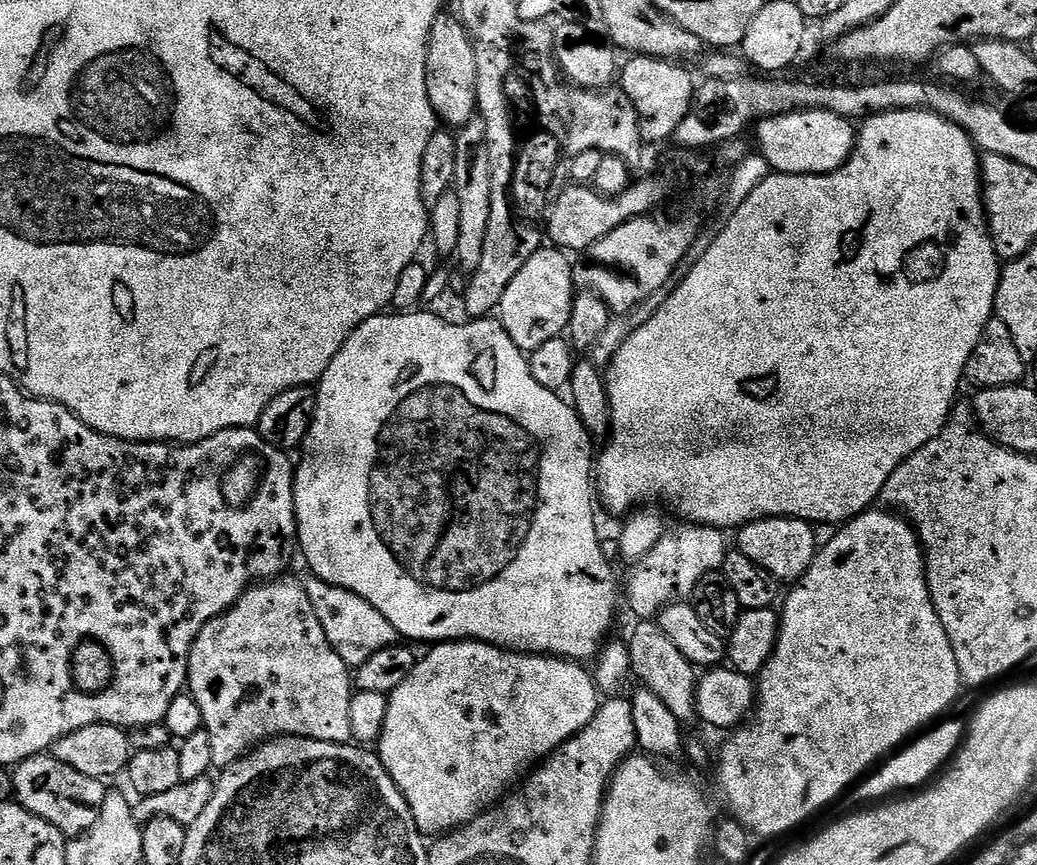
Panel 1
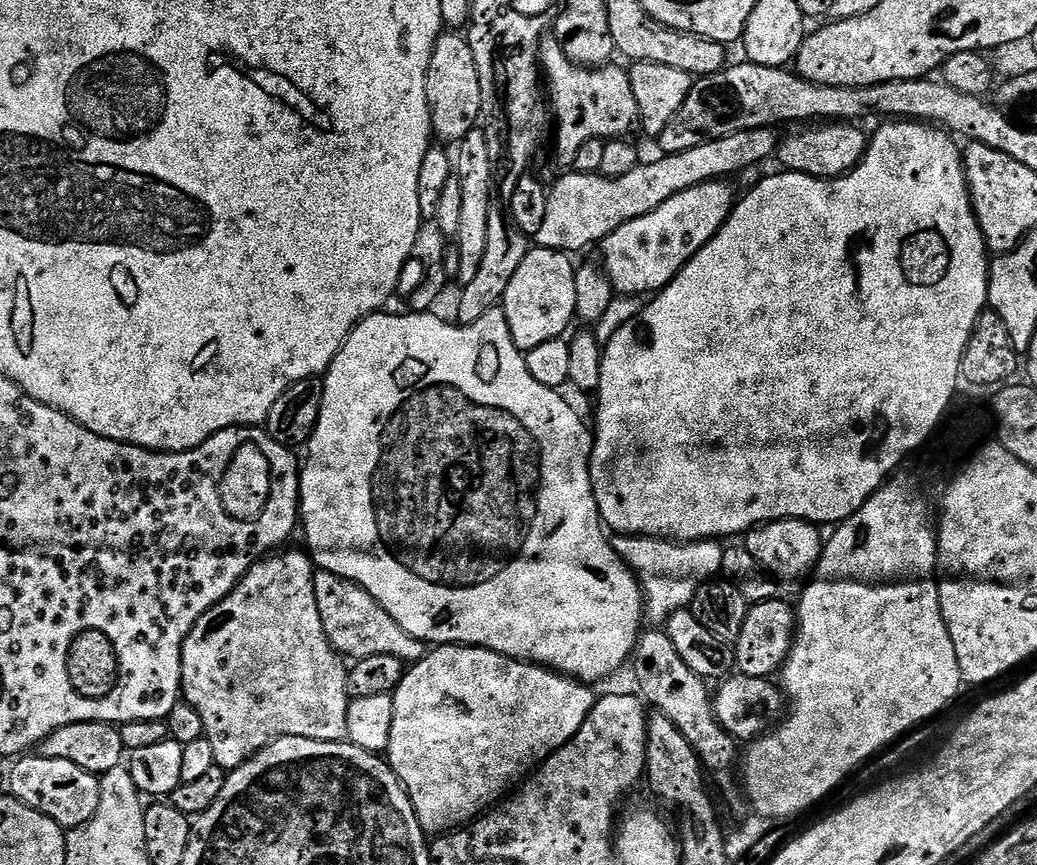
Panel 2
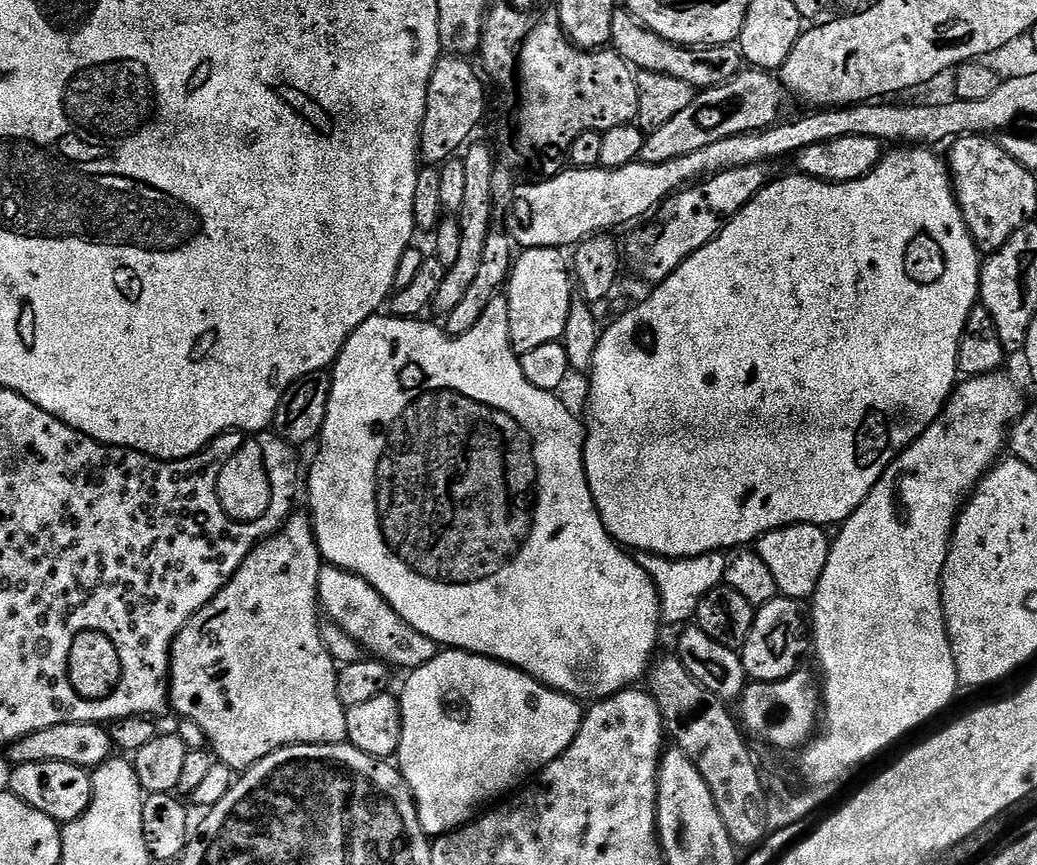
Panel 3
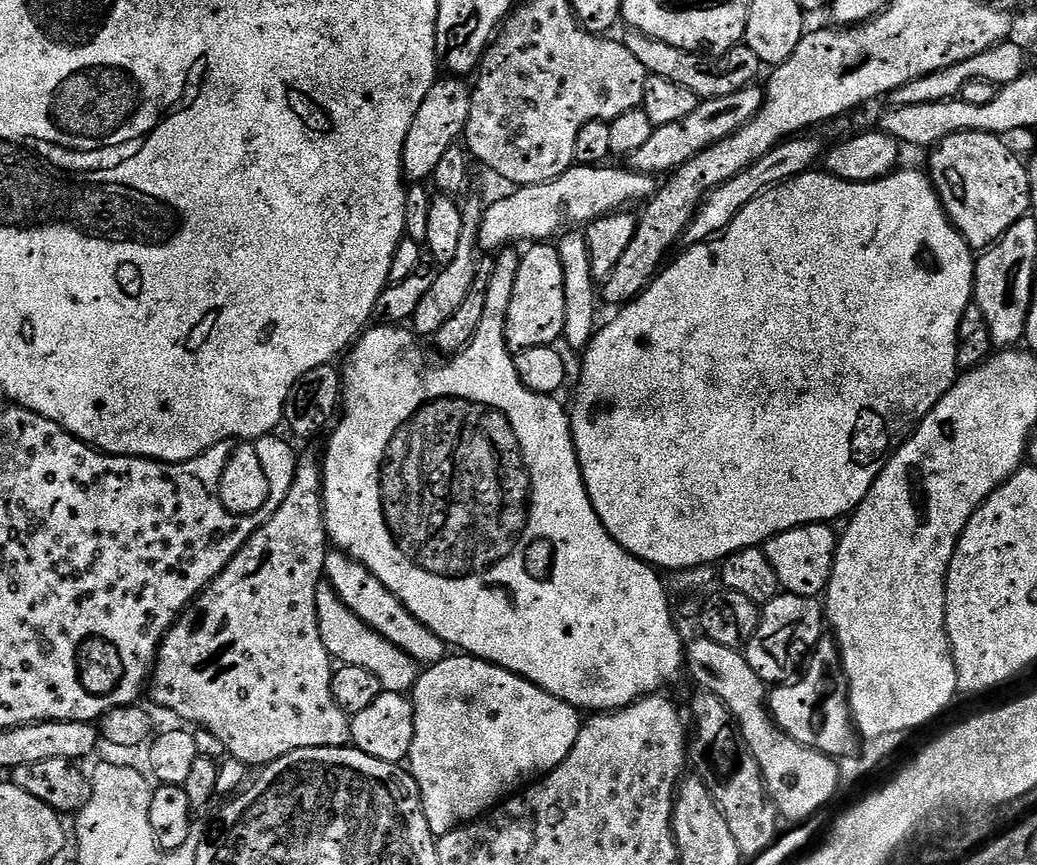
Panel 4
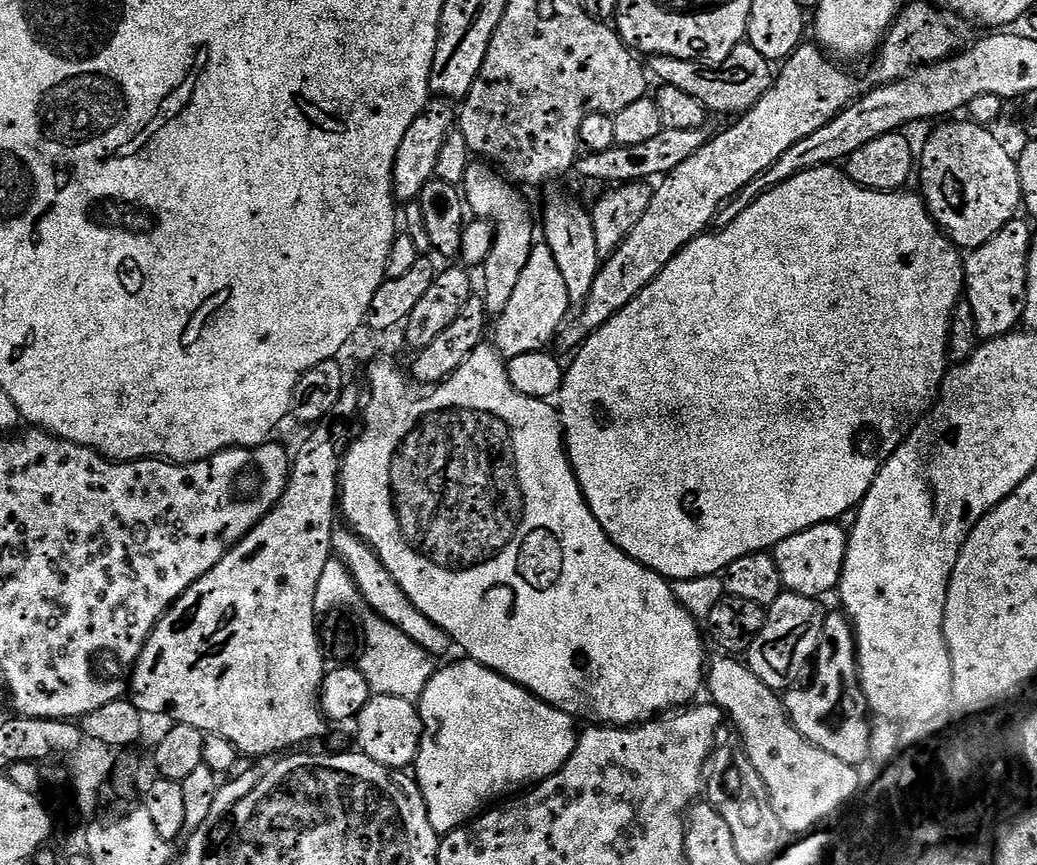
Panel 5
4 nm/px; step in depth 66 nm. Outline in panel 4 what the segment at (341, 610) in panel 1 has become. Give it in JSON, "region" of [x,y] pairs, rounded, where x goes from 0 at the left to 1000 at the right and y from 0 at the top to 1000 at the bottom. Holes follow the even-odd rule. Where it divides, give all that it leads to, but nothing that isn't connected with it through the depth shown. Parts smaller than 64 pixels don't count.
{"region":[[[318,636],[312,651],[313,669],[325,689],[352,724],[365,732],[377,745],[384,746],[394,760],[407,770],[416,770],[429,762],[432,746],[409,720],[403,719],[390,698],[351,652],[335,639]]]}

